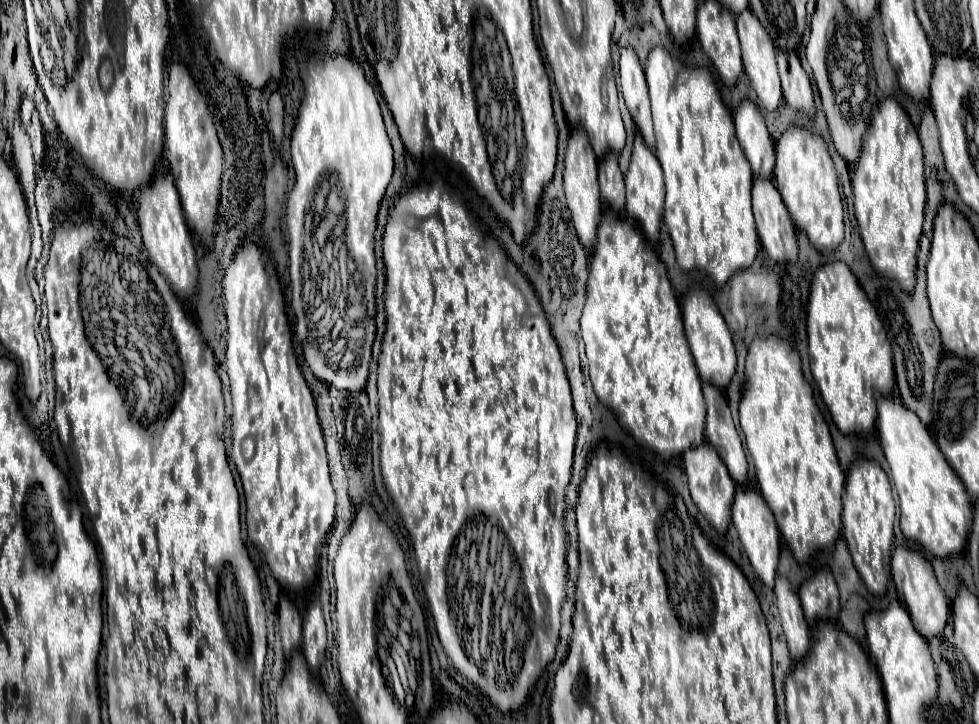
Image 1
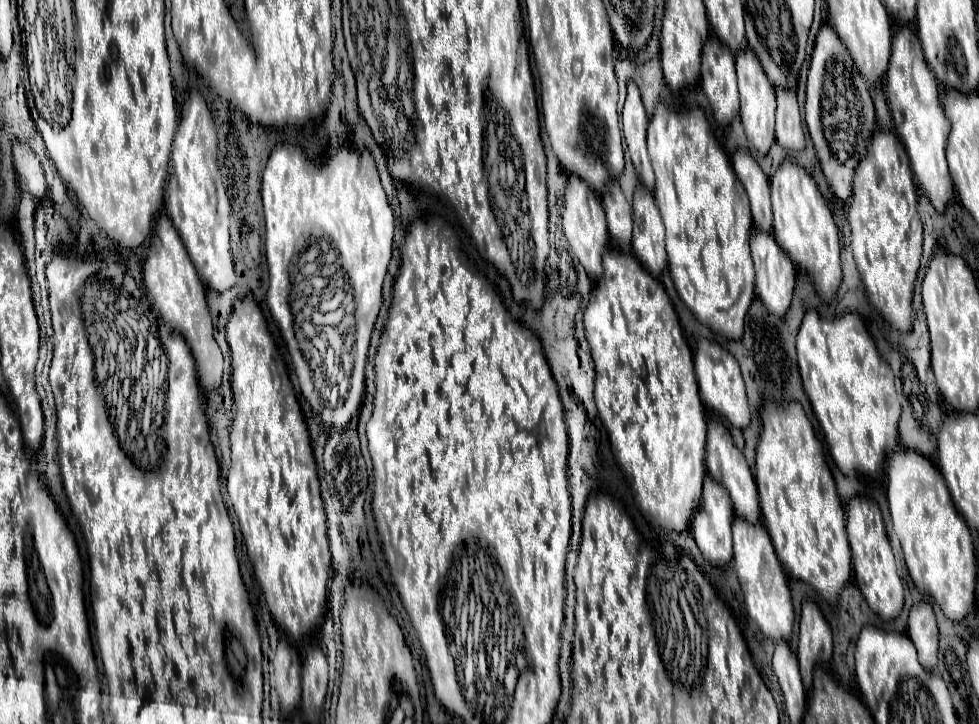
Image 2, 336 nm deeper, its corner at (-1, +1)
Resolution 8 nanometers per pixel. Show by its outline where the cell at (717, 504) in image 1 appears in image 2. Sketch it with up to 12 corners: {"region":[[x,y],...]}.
{"region":[[705,477],[691,533],[705,561],[731,561],[727,489]]}

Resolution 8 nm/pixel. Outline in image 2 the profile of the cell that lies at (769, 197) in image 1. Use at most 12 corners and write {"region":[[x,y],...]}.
{"region":[[753,233],[757,299],[785,317],[795,265],[771,233]]}

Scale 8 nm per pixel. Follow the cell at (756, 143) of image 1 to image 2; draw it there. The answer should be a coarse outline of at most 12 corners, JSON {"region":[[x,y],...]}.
{"region":[[743,151],[733,169],[743,183],[757,231],[771,233],[769,181]]}

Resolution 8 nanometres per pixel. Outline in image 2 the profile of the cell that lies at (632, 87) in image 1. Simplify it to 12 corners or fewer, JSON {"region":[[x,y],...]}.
{"region":[[627,85],[623,135],[641,185],[653,191],[647,123],[639,89]]}

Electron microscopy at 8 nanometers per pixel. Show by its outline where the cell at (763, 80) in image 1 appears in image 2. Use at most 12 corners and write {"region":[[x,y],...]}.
{"region":[[749,47],[735,55],[739,115],[757,155],[775,143],[775,89]]}

